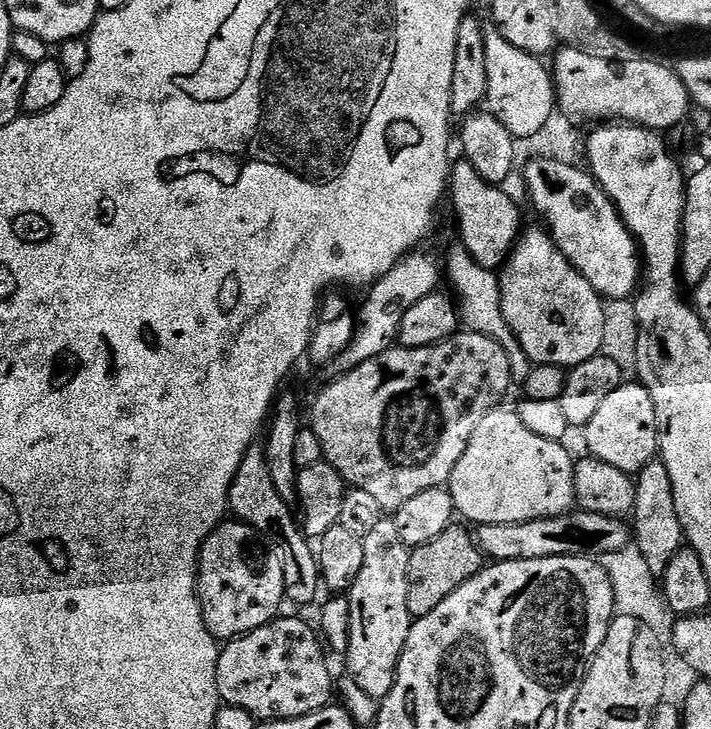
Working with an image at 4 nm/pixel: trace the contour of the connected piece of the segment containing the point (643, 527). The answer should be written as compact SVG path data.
M657 458L649 460L644 469L635 473L636 502L630 517L630 528L634 533L634 545L641 551L650 570L657 577L663 577L666 566L685 547L682 522L678 522L678 510L674 506L674 486L670 486L670 474L664 461Z

